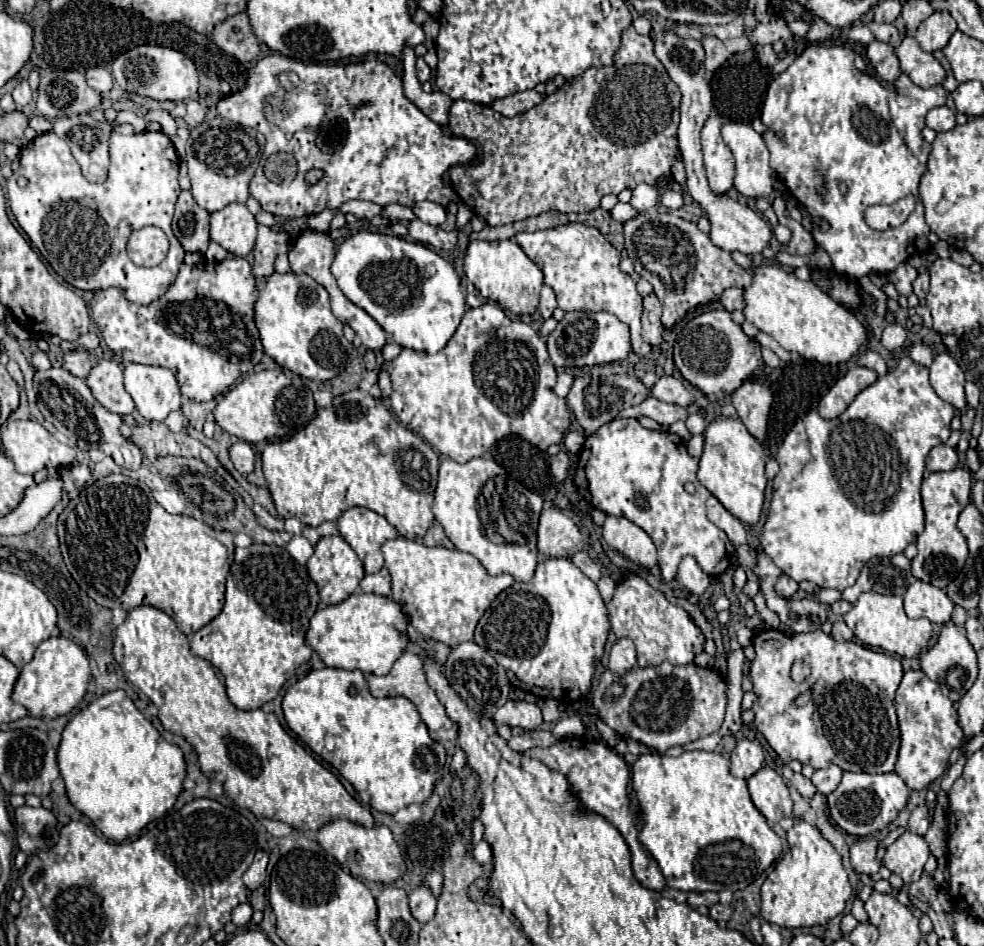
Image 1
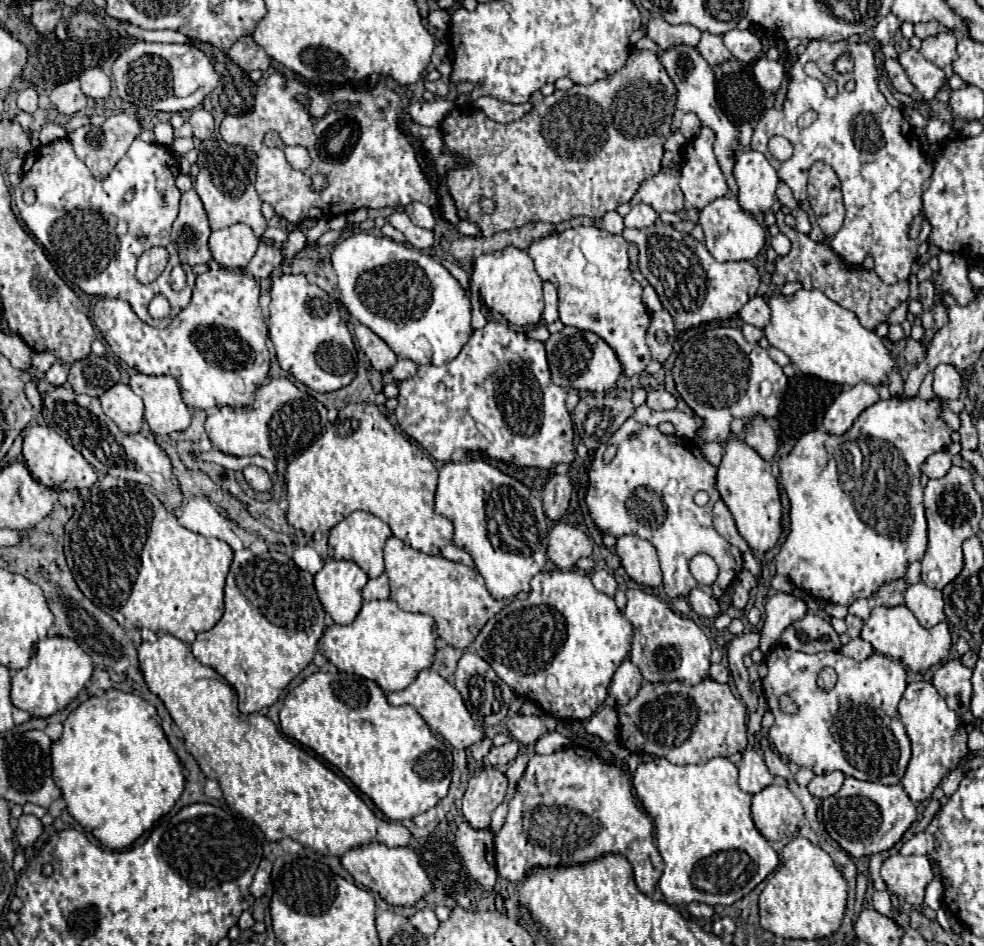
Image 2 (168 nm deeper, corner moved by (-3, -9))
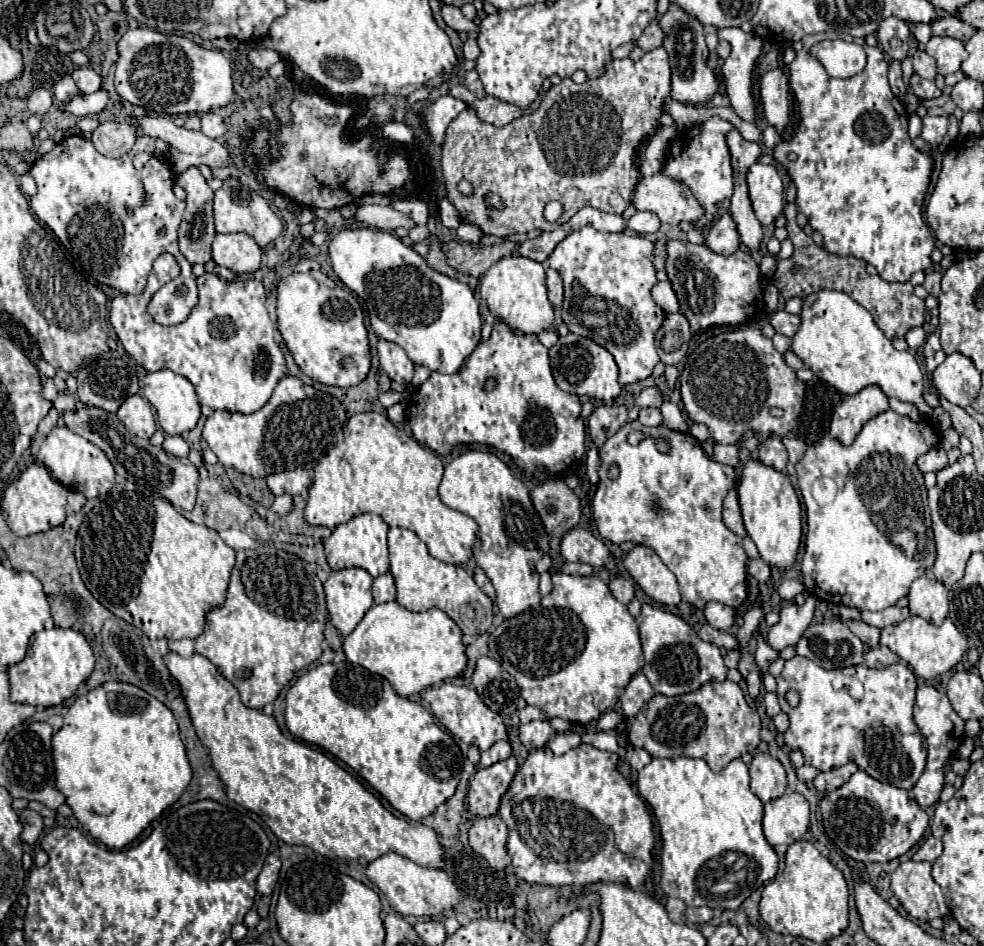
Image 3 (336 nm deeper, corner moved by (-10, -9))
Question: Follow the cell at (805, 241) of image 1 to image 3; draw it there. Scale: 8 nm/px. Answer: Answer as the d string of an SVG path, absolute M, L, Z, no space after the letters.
M786 204L784 216L786 216L788 238L794 244L794 254L788 260L778 260L778 270L772 278L772 282L786 300L792 296L806 298L808 294L812 294L820 288L822 290L840 290L872 314L876 326L886 334L886 338L904 336L908 328L924 324L924 312L926 312L924 300L914 296L914 288L910 282L904 282L904 284L886 282L878 274L868 274L864 260L852 258L852 256L836 256L836 254L824 250L822 246L814 244L814 240L810 236L806 236L804 230L796 224L796 206L794 204Z

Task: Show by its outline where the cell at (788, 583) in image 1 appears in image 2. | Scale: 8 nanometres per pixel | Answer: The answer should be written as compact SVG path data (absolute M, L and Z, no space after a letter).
M773 594L765 604L765 624L759 630L761 642L759 650L767 656L771 648L779 644L781 634L795 620L801 620L807 614L807 604L793 594Z

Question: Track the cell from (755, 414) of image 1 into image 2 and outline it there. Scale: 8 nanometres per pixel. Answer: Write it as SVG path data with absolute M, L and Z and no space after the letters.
M753 418L745 426L745 442L767 462L771 462L777 452L777 436L765 418Z

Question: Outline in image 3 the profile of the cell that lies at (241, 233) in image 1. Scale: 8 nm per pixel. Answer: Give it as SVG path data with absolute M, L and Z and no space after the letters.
M216 234L212 242L212 258L218 266L226 266L238 274L256 272L262 262L262 248L252 236L238 234Z

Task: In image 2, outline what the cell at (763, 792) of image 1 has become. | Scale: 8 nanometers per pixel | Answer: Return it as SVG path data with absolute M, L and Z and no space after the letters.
M775 782L753 794L751 814L757 830L769 842L775 842L795 834L803 818L803 806L783 782Z

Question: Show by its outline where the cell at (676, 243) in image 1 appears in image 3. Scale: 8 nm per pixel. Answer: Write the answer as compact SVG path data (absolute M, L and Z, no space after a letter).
M666 240L666 274L676 292L680 312L688 318L692 332L706 330L708 326L738 326L744 324L760 306L762 306L762 288L760 288L760 268L754 258L748 254L750 250L738 248L732 256L720 256L712 252L708 246L696 246L682 240Z

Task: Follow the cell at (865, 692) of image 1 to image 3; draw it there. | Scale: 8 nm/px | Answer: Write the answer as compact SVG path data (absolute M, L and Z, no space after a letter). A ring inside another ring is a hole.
M794 656L792 660L786 660L786 666L782 674L776 678L776 682L776 696L780 700L782 712L786 712L790 718L790 726L784 732L784 744L790 750L800 750L804 754L804 764L814 766L820 772L828 772L836 766L844 766L846 762L854 762L860 770L864 770L868 776L880 782L904 790L910 790L916 784L926 764L926 744L924 736L918 732L912 720L916 676L908 664L898 660L896 664L880 670L868 668L864 664L838 670L824 670L822 666L814 664L804 656ZM790 688L798 690L800 694L798 708L790 708L784 700L784 694Z

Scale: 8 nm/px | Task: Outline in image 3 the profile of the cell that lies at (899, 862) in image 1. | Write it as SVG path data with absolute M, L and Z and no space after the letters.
M902 862L890 876L890 890L900 900L904 910L922 922L944 918L948 908L940 886L932 878L932 864L928 862Z

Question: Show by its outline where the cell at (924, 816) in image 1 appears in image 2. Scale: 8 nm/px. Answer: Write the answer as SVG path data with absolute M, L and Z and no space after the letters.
M919 832L919 834L913 836L913 840L903 844L901 854L905 854L905 856L909 856L909 854L925 854L927 856L927 854L933 852L933 844L935 844L935 840L933 840L933 836L929 832Z

